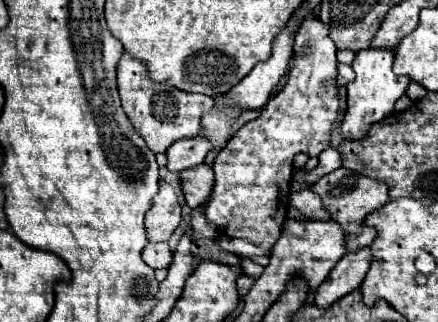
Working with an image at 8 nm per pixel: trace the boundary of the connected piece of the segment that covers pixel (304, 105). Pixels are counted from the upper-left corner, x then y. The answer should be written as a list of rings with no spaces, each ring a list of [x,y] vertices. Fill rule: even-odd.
[[[314,17],[314,21],[306,21],[306,25],[298,31],[296,45],[294,45],[294,65],[288,73],[286,85],[264,105],[258,119],[248,121],[230,143],[216,155],[214,159],[214,173],[216,183],[212,191],[212,199],[202,205],[202,213],[208,223],[216,225],[218,231],[230,239],[246,239],[262,249],[272,249],[278,241],[282,225],[288,215],[288,195],[290,195],[290,181],[292,181],[292,161],[298,153],[306,153],[310,157],[318,157],[322,149],[328,147],[332,127],[340,113],[340,99],[338,99],[338,83],[336,83],[336,49],[328,37],[328,29]]]

